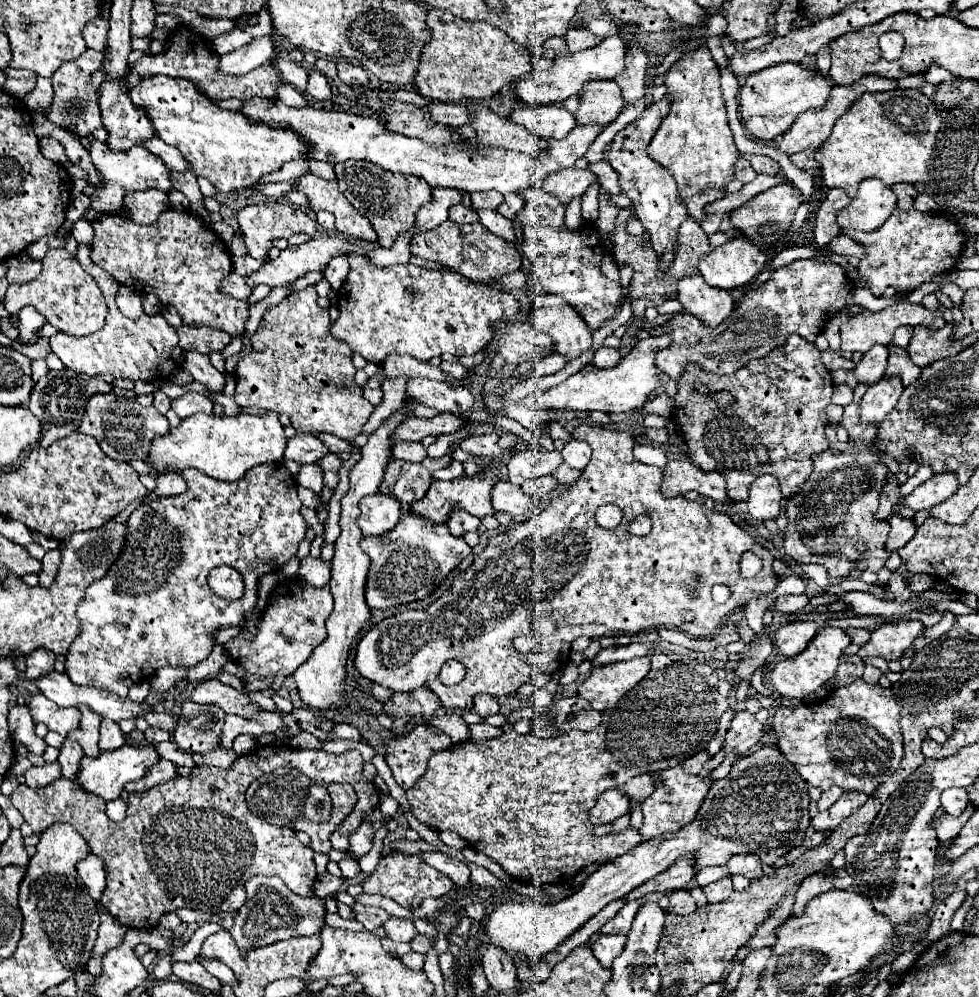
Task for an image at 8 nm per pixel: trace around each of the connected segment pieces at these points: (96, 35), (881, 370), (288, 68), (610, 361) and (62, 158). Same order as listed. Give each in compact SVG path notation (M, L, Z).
M95 18L95 20L87 22L87 26L83 30L83 40L89 50L103 50L105 36L107 36L107 20Z
M875 344L869 352L863 354L863 360L857 364L855 368L855 378L857 382L863 382L863 384L875 384L883 378L885 374L885 368L887 368L887 358L889 358L889 352L887 352L887 346L879 346Z
M275 58L273 66L279 70L283 82L291 84L295 90L305 90L305 86L307 86L307 70L305 68L301 68L295 62L283 60L283 58Z
M599 348L597 352L595 352L595 358L593 358L593 364L597 366L597 368L613 368L613 366L617 366L621 362L621 354L619 354L619 350L613 350L613 348Z
M41 138L39 146L41 146L41 152L43 152L45 158L51 158L53 162L59 162L61 166L67 164L65 150L63 150L63 146L57 140L53 140L53 138Z

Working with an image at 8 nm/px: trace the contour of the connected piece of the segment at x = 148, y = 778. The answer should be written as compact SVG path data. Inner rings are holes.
M161 758L155 766L151 766L151 770L147 770L147 774L145 774L141 780L127 782L127 784L125 784L125 790L127 790L127 792L145 792L145 790L153 788L155 784L165 782L165 780L169 780L169 778L173 778L173 776L177 776L175 764Z

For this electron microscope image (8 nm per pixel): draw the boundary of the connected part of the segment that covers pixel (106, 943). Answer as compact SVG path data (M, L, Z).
M101 912L101 926L99 926L99 932L97 932L97 942L93 946L93 952L91 952L91 958L89 958L89 964L87 964L87 972L91 976L97 976L101 972L101 958L107 950L119 946L123 942L123 936L125 936L127 928L121 926L109 912Z

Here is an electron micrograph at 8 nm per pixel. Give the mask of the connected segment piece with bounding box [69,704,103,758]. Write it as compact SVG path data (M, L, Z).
M79 704L77 710L81 712L81 722L79 722L79 726L75 730L71 730L69 736L73 736L81 744L81 748L83 748L83 752L87 756L97 758L101 754L97 742L99 742L99 724L101 724L103 718L99 714L95 714L85 704Z

